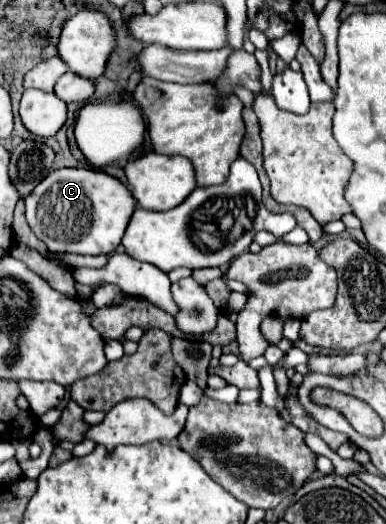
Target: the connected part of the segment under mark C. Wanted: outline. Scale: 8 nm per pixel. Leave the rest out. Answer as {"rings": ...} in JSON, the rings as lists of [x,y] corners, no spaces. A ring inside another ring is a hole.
{"rings":[[[60,168],[52,170],[24,198],[26,220],[34,234],[48,246],[50,252],[70,254],[112,254],[136,210],[136,198],[114,176],[92,168]]]}

